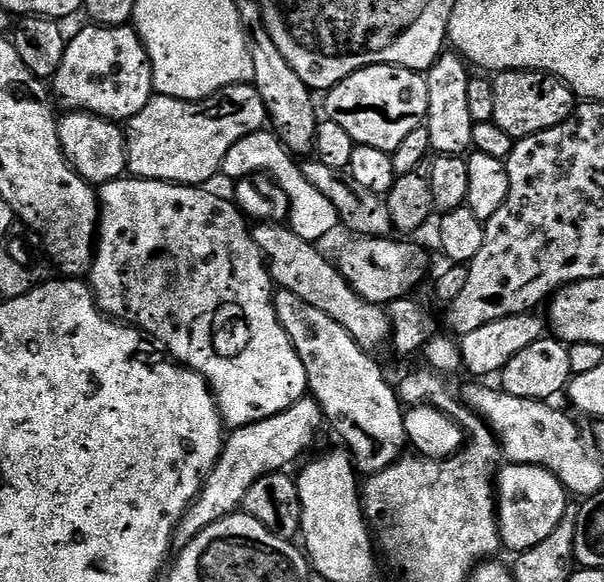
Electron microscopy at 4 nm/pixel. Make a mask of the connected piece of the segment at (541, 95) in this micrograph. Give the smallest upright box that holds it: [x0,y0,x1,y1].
[492,70,579,140]

